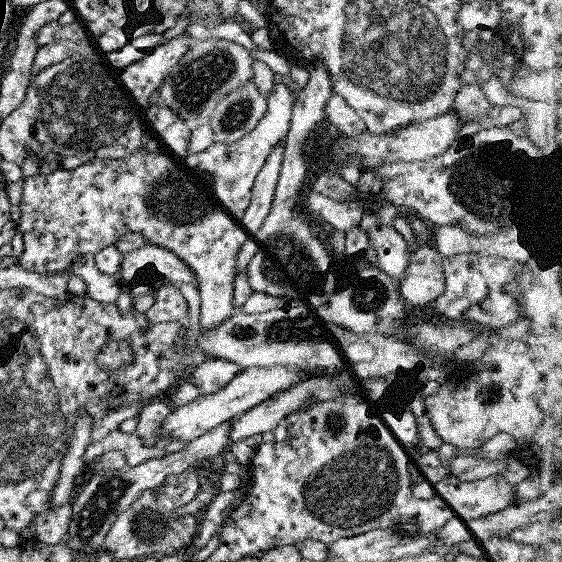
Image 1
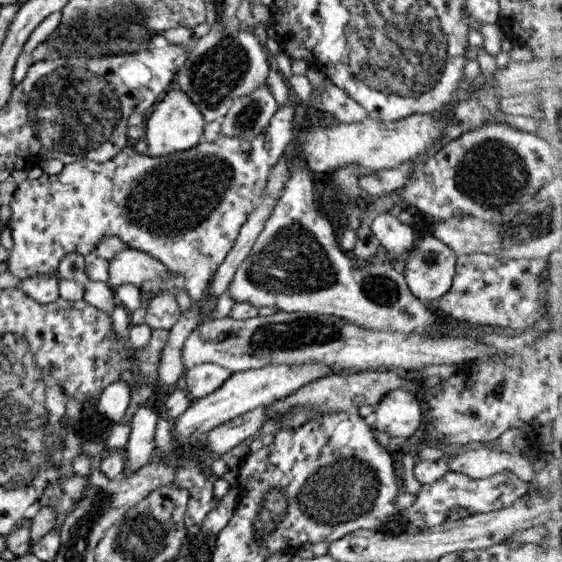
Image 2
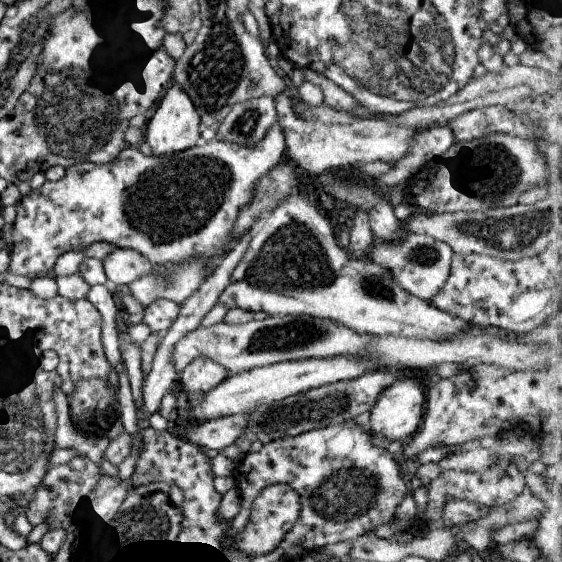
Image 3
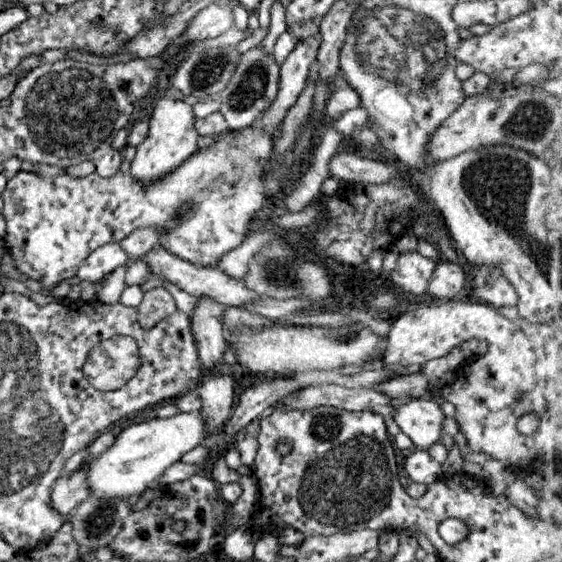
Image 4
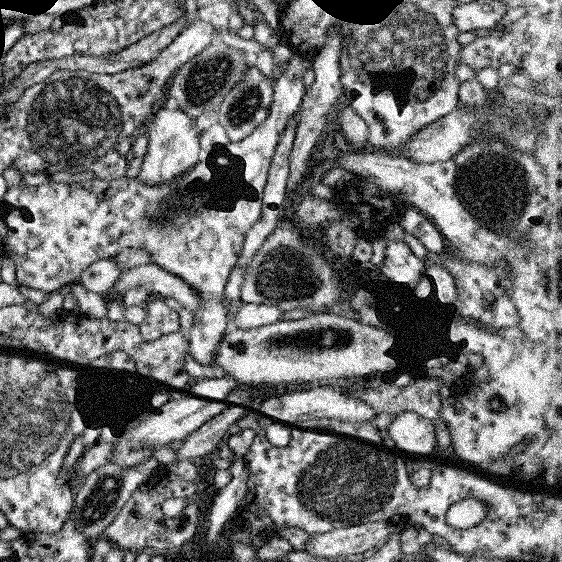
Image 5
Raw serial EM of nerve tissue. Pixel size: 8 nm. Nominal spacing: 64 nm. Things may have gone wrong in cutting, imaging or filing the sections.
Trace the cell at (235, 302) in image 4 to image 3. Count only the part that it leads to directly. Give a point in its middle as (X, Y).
(125, 266)

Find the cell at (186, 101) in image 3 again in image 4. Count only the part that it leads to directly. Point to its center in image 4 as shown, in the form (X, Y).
(171, 143)

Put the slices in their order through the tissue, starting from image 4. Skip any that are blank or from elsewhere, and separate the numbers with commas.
4, 5, 1, 2, 3

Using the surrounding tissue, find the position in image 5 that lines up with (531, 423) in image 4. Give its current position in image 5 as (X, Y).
(530, 440)

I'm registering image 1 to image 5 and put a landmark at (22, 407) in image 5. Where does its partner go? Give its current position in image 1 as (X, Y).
(21, 421)

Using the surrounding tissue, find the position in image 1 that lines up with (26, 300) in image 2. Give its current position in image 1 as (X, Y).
(30, 294)

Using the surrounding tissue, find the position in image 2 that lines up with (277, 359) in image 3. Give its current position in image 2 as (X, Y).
(276, 357)

